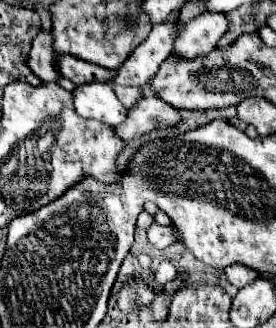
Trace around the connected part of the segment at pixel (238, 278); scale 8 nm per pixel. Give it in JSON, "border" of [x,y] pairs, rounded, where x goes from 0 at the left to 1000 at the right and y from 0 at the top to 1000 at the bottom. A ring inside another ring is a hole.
{"border":[[[833,808],[833,814],[812,820],[812,832],[819,832],[826,857],[833,857],[841,869],[855,869],[862,881],[877,881],[877,875],[899,869],[913,851],[935,845],[935,832],[928,832],[920,820],[906,820],[906,814],[877,814],[877,808]]]}

